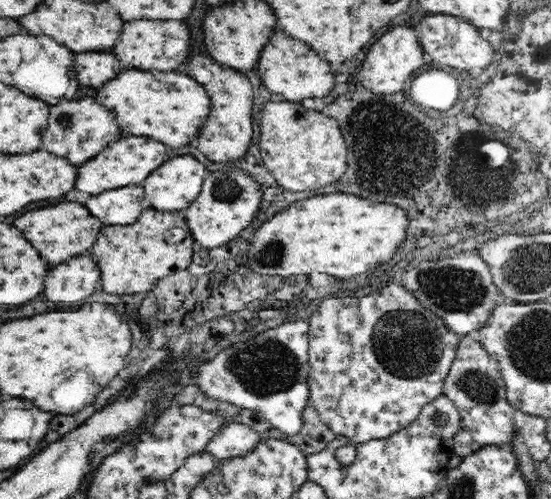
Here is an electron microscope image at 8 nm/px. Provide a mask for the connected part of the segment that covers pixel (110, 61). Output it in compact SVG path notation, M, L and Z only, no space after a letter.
M80 52L76 54L77 83L80 86L96 87L118 74L120 62L114 54L106 52Z

